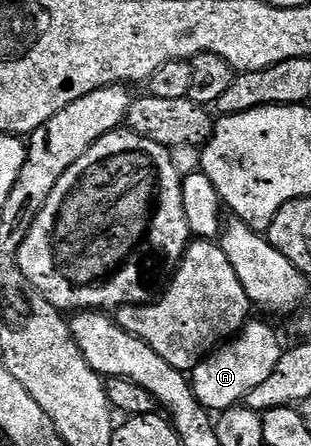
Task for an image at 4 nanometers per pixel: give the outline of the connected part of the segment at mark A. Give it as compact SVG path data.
M252 319L226 344L219 346L190 373L197 401L211 413L219 413L239 404L247 392L272 375L284 352L277 333L266 323Z

